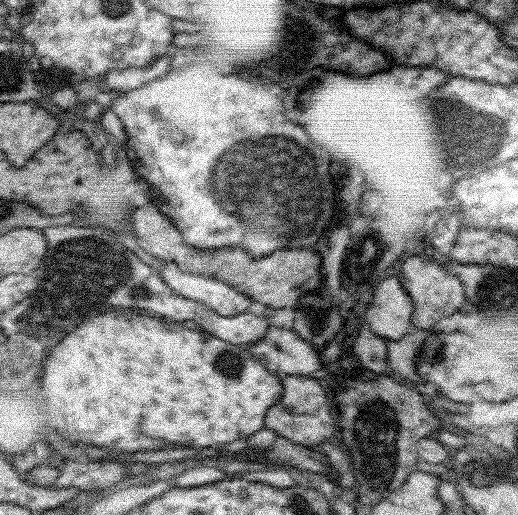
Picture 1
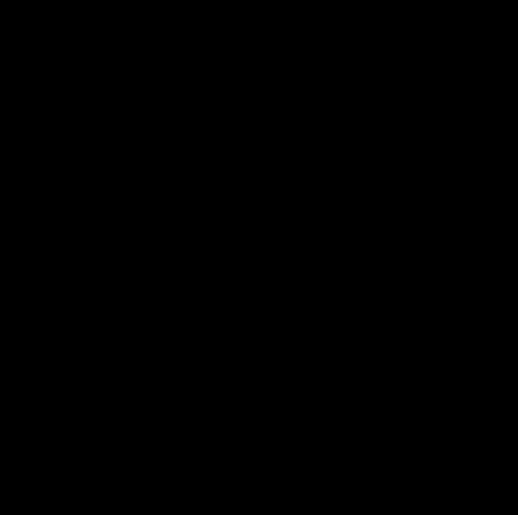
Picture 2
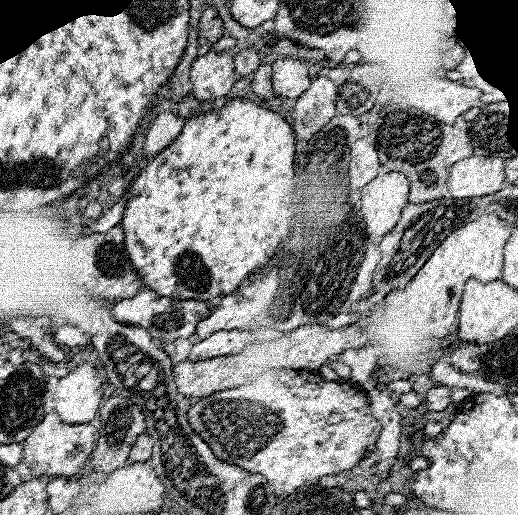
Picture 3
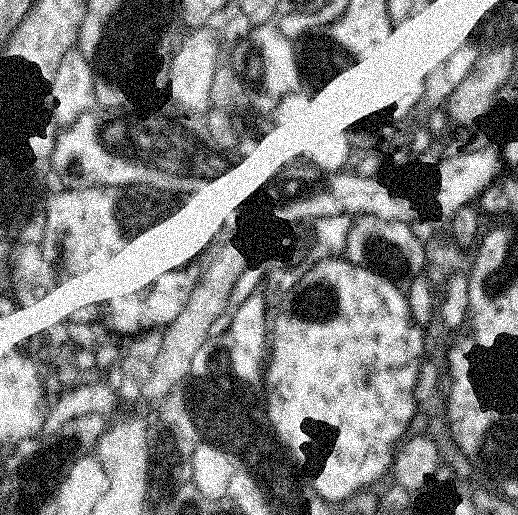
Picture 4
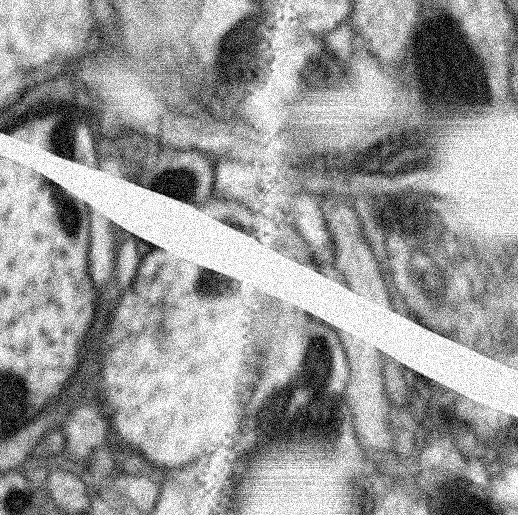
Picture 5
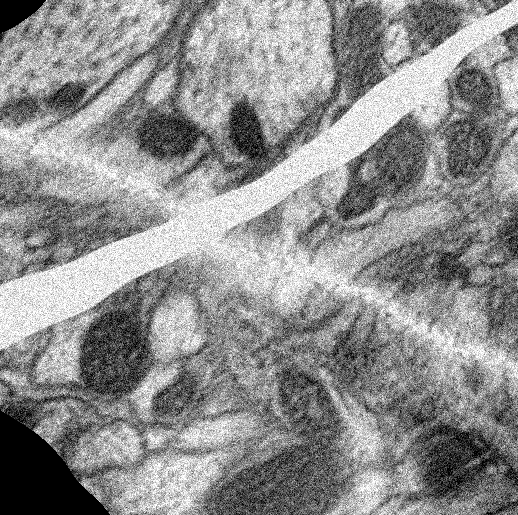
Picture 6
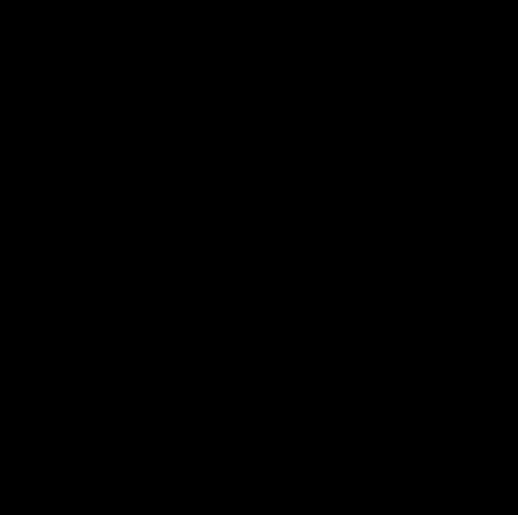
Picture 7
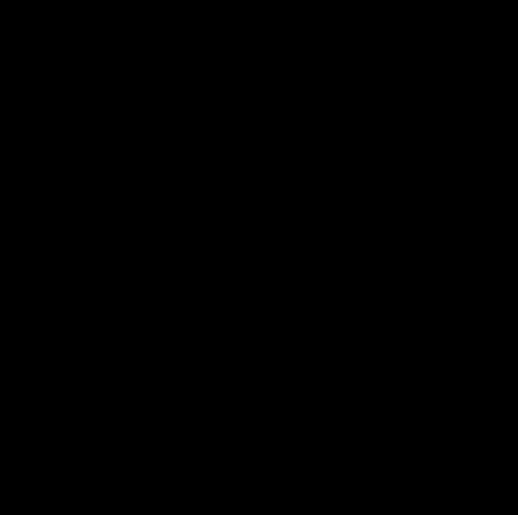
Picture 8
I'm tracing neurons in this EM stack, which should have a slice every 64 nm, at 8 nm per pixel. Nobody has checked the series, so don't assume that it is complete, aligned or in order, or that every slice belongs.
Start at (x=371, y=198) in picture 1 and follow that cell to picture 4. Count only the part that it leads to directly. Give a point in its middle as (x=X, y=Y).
(x=220, y=126)

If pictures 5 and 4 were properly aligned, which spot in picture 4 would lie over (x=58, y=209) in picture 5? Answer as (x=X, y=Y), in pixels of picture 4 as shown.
(x=508, y=278)

